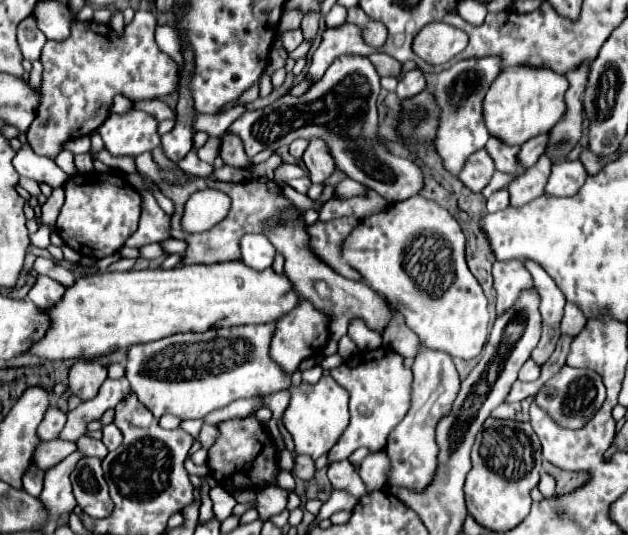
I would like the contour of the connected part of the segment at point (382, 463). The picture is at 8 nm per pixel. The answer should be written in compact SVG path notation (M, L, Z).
M380 451L380 453L368 455L360 463L358 475L362 477L362 481L368 487L368 491L380 491L386 485L386 481L384 481L386 471L388 471L388 459L384 457L384 451Z

